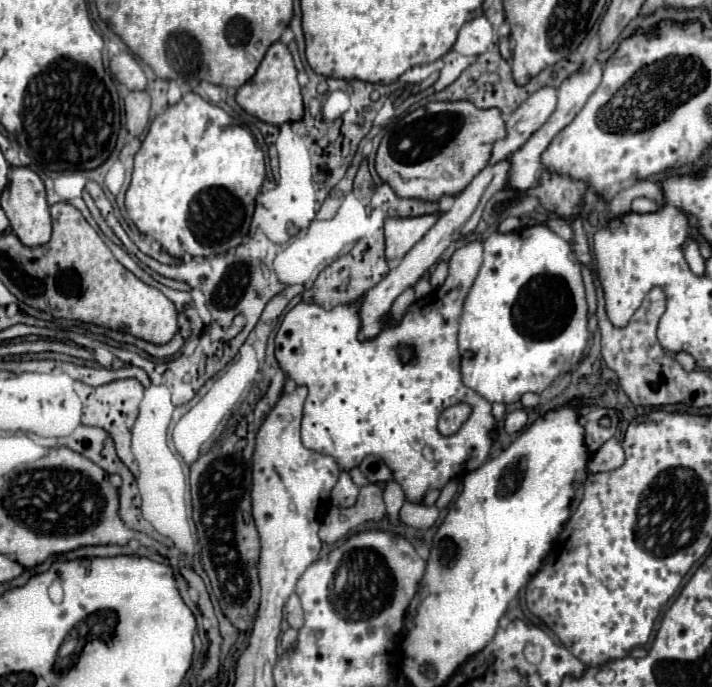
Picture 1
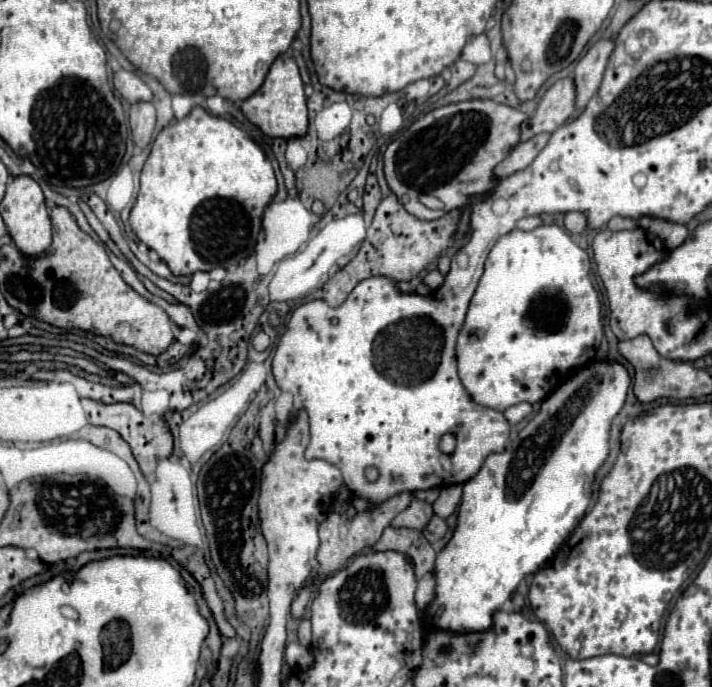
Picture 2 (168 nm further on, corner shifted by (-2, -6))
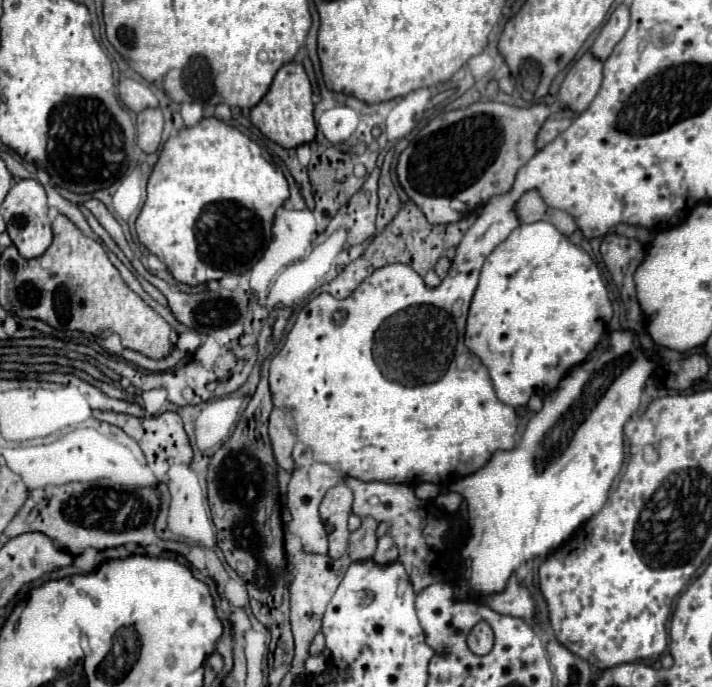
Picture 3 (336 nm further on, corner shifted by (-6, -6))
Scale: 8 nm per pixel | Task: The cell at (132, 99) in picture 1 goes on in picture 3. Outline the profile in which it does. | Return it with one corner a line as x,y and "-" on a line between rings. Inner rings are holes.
146,108
144,112
138,112
136,118
136,132
138,132
138,146
144,152
156,152
162,140
162,126
164,118
160,108

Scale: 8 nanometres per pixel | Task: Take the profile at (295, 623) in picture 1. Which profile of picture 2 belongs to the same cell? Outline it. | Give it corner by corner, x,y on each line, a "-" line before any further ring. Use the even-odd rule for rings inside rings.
304,618
300,620
300,628
298,628
298,640
302,646
310,646
312,642
312,632
310,632
310,622

